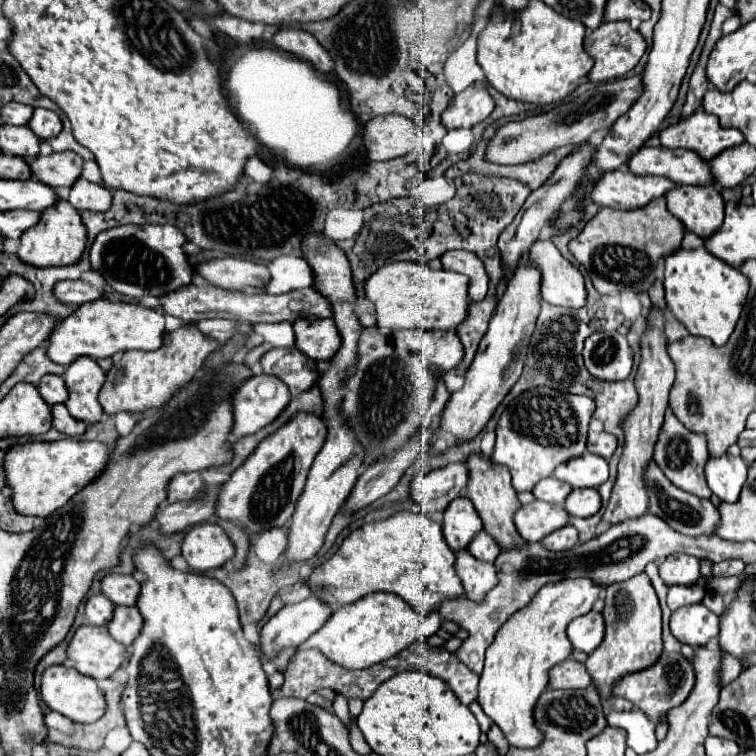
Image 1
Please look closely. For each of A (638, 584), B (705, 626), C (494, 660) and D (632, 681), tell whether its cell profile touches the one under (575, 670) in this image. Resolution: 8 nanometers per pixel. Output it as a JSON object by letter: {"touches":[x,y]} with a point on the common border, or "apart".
{"A":{"touches":[588,672]},"B":"apart","C":{"touches":[551,667]},"D":"apart"}

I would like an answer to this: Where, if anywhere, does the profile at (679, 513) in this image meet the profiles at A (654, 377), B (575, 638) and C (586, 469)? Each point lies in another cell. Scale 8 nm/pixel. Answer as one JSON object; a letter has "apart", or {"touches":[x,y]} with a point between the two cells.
{"A":{"touches":[644,485]},"B":"apart","C":"apart"}

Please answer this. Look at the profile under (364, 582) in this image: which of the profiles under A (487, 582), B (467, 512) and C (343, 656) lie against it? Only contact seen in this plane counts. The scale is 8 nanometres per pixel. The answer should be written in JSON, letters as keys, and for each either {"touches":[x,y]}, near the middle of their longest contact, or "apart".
{"A":{"touches":[457,575]},"B":{"touches":[445,540]},"C":{"touches":[390,593]}}

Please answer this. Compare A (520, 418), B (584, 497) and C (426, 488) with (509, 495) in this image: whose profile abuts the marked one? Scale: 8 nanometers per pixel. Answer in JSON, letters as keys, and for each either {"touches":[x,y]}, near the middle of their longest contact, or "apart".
{"A":{"touches":[509,472]},"B":"apart","C":{"touches":[468,477]}}

